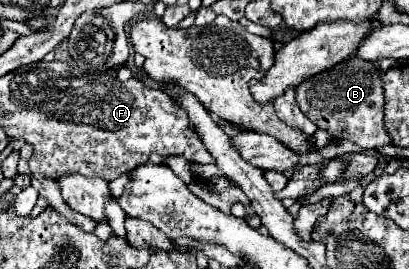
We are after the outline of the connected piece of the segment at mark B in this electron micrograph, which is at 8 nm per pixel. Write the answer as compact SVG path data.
M346 58L334 68L312 76L296 88L296 102L300 110L322 130L336 140L350 140L360 148L382 148L392 144L388 130L384 128L384 96L382 96L382 74L376 64L360 58Z

